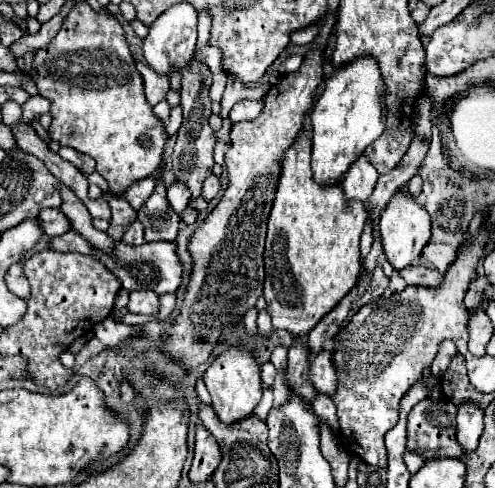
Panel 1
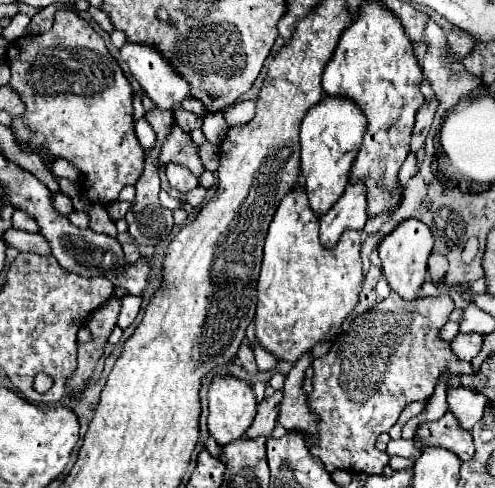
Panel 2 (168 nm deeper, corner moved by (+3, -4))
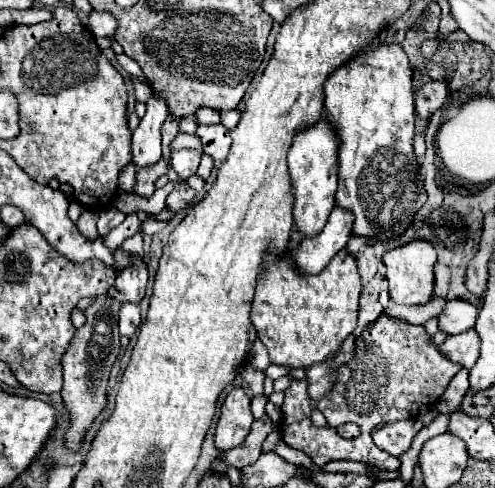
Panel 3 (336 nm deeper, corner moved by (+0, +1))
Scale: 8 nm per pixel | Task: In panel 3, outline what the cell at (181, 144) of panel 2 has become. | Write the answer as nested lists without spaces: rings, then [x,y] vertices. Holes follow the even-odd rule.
[[[160,158],[160,162],[146,166],[146,168],[138,168],[136,172],[136,188],[134,192],[140,196],[152,196],[154,194],[154,182],[164,176],[168,172],[168,164],[164,158]]]

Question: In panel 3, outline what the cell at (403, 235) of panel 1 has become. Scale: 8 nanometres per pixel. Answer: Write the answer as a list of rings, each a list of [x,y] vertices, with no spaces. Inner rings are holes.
[[[414,240],[408,242],[396,250],[390,250],[384,254],[384,266],[388,270],[386,278],[390,282],[390,298],[396,304],[426,304],[432,296],[432,284],[434,284],[434,268],[436,264],[436,250],[426,240]]]

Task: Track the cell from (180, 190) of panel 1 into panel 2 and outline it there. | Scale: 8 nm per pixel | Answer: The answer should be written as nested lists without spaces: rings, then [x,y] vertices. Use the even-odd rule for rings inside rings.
[[[169,163],[169,165],[165,167],[165,175],[167,175],[167,179],[169,179],[169,185],[171,185],[173,189],[181,191],[181,193],[187,193],[187,191],[191,191],[193,187],[199,185],[197,177],[191,175],[191,171],[187,171],[187,167],[183,167],[183,165],[179,165],[179,163]]]

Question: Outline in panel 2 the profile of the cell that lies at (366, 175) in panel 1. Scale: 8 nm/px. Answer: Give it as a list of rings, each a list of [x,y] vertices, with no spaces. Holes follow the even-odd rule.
[[[349,183],[345,193],[331,207],[331,211],[319,219],[319,237],[323,247],[331,249],[339,241],[341,233],[347,229],[355,229],[361,233],[367,221],[365,207],[367,201],[363,183]]]

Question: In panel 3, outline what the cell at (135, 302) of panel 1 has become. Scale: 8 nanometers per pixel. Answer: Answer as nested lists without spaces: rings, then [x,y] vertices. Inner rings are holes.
[[[124,302],[118,314],[120,320],[120,334],[124,336],[132,336],[136,332],[136,328],[140,326],[140,304],[138,302]]]

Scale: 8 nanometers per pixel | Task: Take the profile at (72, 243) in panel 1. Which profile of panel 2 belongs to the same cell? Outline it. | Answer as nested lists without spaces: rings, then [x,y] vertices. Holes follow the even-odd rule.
[[[11,227],[1,237],[9,247],[15,247],[17,251],[35,251],[41,255],[51,255],[49,243],[39,233],[29,233],[29,231],[21,231],[21,229]]]

